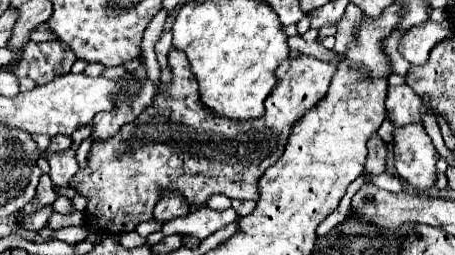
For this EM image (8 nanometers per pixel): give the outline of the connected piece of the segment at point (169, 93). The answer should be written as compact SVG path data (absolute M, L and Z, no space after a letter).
M171 49L169 67L173 79L169 85L159 85L153 105L147 107L147 111L143 111L143 115L139 115L135 123L127 123L127 127L123 127L119 135L103 139L103 143L93 143L87 157L87 167L79 169L71 179L69 187L73 187L77 195L83 195L87 199L85 225L89 225L99 237L117 237L135 231L139 223L153 219L153 207L163 191L179 191L187 197L189 205L195 207L203 205L215 193L223 193L231 199L259 199L259 177L283 155L293 123L327 95L331 77L335 73L333 63L321 61L317 57L289 57L283 65L279 65L279 83L267 97L265 115L249 121L231 121L227 117L215 117L205 111L203 103L199 101L199 89L189 69L189 61L181 51Z

